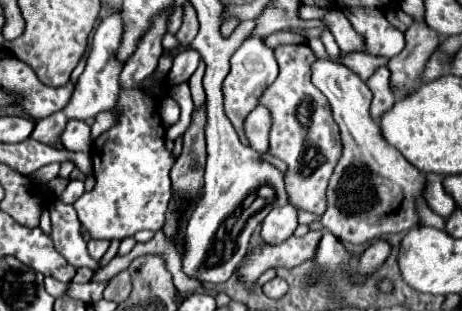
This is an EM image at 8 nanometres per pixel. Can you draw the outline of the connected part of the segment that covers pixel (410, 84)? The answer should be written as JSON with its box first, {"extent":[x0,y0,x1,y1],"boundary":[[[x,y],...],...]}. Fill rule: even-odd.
{"extent":[388,22,442,94],"boundary":[[[414,22],[404,32],[404,36],[406,36],[404,50],[398,56],[390,58],[388,62],[388,68],[392,72],[390,82],[398,86],[400,94],[406,94],[414,88],[414,82],[424,70],[424,64],[442,44],[442,36],[424,22],[422,24]]]}

